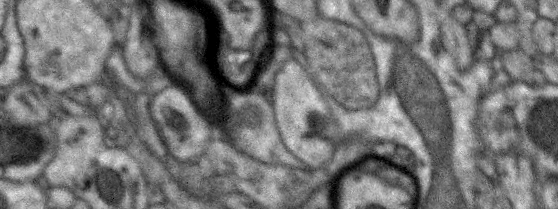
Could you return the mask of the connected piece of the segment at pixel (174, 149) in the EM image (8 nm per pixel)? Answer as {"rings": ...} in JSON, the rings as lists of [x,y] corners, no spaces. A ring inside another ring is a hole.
{"rings":[[[175,84],[151,97],[150,113],[169,153],[180,162],[204,154],[214,138],[216,130],[196,112],[195,105],[185,90]]]}

